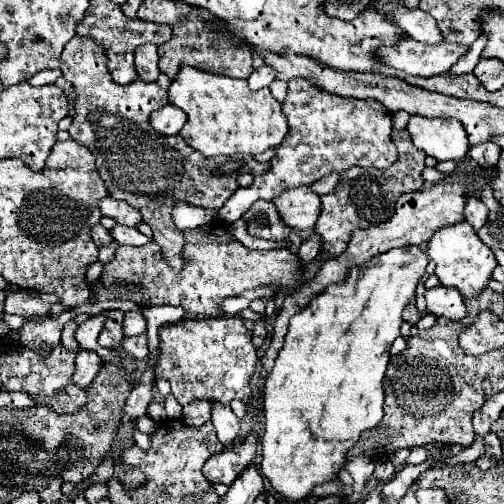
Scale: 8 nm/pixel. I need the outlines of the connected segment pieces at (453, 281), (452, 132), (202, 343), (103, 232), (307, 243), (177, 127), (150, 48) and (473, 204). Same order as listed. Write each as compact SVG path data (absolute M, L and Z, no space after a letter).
M466 220L446 226L446 228L438 228L438 232L434 232L434 236L428 242L426 254L436 264L436 276L440 278L440 284L458 288L460 294L466 298L478 296L482 292L482 288L486 288L486 284L492 276L492 270L496 266L494 254L478 238L474 228L470 224L466 224Z
M410 116L406 130L414 146L436 160L462 162L470 146L462 124L454 118Z
M220 316L208 320L182 320L160 328L162 356L156 368L156 378L168 378L172 394L182 406L196 398L218 400L230 404L234 398L250 400L250 378L258 362L252 344L252 332L236 316Z
M98 224L98 226L92 230L92 240L96 242L98 248L102 248L102 246L108 246L108 244L112 242L112 236L110 236L110 232L108 232L102 224Z
M312 232L310 238L306 238L306 240L300 244L300 248L298 248L298 254L300 254L300 258L302 258L302 264L312 262L312 260L320 254L320 250L322 250L322 240L320 240L320 236L318 236L316 232Z
M166 104L160 110L156 110L150 116L150 124L156 128L156 132L166 134L166 136L178 134L182 130L184 122L186 122L186 114L182 110L178 110L178 108L170 106L170 104Z
M144 44L136 48L136 72L142 80L156 80L160 70L158 70L158 52L156 44Z
M478 194L467 197L464 218L466 218L476 230L488 220L488 208L486 208L486 204L478 198Z

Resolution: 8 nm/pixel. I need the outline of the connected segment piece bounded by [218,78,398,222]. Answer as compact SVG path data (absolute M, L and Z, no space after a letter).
M294 78L288 82L288 96L282 104L282 112L288 120L288 136L270 162L270 170L256 176L250 188L238 188L230 200L218 210L218 216L226 222L236 222L256 200L274 200L286 188L298 188L314 184L316 180L346 168L388 168L398 158L396 146L390 140L392 116L386 106L376 100L358 100L346 96L334 96L322 92L322 88L310 84L306 78Z

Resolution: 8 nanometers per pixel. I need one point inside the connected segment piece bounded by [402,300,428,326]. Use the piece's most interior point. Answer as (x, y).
(411, 315)

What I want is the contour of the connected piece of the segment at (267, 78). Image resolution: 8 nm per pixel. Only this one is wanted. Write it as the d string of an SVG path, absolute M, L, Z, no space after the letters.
M264 64L264 66L256 68L256 70L250 74L250 78L248 78L250 90L262 90L262 88L270 86L274 78L276 78L274 68L270 68L270 66L266 66L266 64Z

